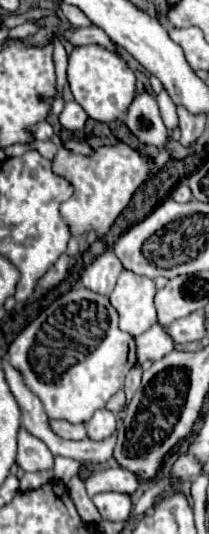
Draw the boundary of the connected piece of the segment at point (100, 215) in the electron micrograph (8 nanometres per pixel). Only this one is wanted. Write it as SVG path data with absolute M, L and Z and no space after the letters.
M56 139L56 145L58 145L58 155L52 161L54 171L58 175L64 175L66 179L70 179L70 183L76 189L72 199L68 199L60 205L60 213L62 213L64 221L68 223L68 227L72 229L72 235L76 235L76 237L80 237L82 233L92 231L92 229L100 231L100 235L106 233L112 227L114 219L128 205L134 191L148 179L150 163L138 151L130 149L124 143L118 143L114 147L98 147L92 157L68 153L60 145L58 139Z

